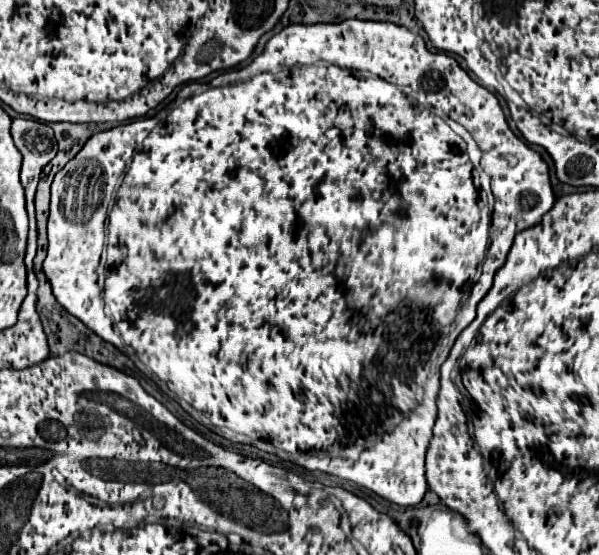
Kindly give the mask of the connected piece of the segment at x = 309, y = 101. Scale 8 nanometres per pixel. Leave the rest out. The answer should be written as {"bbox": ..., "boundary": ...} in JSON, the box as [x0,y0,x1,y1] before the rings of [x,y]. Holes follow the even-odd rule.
{"bbox":[44,19,556,505],"boundary":[[[348,19],[342,23],[288,25],[267,42],[264,53],[255,57],[252,63],[219,74],[202,92],[197,81],[188,83],[183,89],[189,86],[195,89],[186,98],[179,99],[164,119],[136,119],[110,131],[96,133],[76,157],[56,173],[48,217],[48,255],[44,259],[44,271],[54,297],[98,337],[118,347],[136,365],[142,363],[148,367],[172,393],[176,393],[176,397],[208,417],[214,427],[244,435],[228,439],[250,443],[260,451],[272,453],[304,469],[316,469],[352,481],[396,505],[418,505],[428,491],[424,455],[436,421],[440,365],[446,359],[446,347],[442,343],[450,337],[450,325],[456,319],[468,281],[476,279],[478,267],[484,263],[482,273],[496,273],[506,261],[514,235],[520,229],[540,223],[552,209],[556,197],[546,161],[514,135],[496,95],[472,80],[454,57],[432,53],[418,33],[388,21]],[[406,87],[412,87],[412,93],[408,93]],[[436,97],[440,97],[440,105],[442,101],[444,105],[448,101],[450,117],[460,124],[444,120],[430,111],[436,111]],[[474,168],[479,168],[480,181]],[[480,189],[487,195],[490,211],[480,200]],[[494,197],[496,211],[492,211]],[[104,245],[108,255],[104,267],[106,279],[104,287],[100,287],[96,269]],[[392,387],[402,387],[408,393],[394,397]]]}

